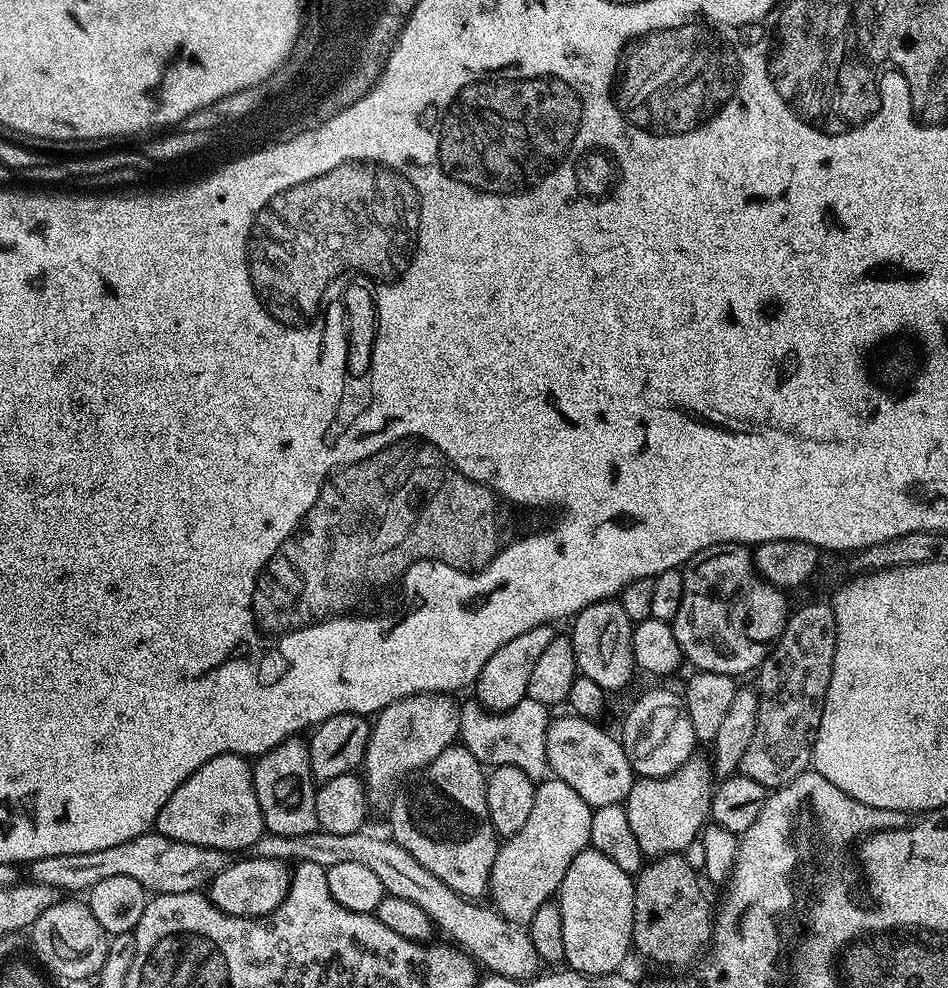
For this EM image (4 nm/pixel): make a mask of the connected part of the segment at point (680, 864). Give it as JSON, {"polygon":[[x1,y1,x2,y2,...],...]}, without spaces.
{"polygon":[[683,855,663,856,645,863,634,883,632,947,637,953,640,951,650,963,660,968,688,968,707,948,709,951,714,940,714,908,712,912,712,904,704,893,701,873,692,868]]}

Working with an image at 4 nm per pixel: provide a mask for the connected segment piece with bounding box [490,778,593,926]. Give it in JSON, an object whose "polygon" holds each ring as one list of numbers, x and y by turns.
{"polygon":[[549,778,536,784,534,810,530,810,526,826,518,834,507,837,496,850,490,894,500,915,526,926,538,906,549,903,559,893,570,862,590,845,592,810,566,782]]}

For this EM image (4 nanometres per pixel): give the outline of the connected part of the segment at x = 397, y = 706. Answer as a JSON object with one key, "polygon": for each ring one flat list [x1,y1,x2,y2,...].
{"polygon":[[448,694,407,696,375,713,362,765,362,779,368,789,368,803,373,809,387,809,394,793,401,787,400,780,406,779,411,772,419,773,427,768,442,750,457,743,460,709,457,701,452,700,455,699]]}

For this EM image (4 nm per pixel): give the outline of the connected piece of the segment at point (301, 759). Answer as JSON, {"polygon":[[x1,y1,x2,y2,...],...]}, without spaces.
{"polygon":[[303,739,284,740,267,755,259,757,252,770,252,781,268,832,279,836,309,836,320,828,314,810,318,784,310,766,310,750]]}

